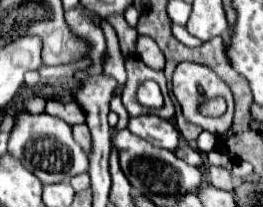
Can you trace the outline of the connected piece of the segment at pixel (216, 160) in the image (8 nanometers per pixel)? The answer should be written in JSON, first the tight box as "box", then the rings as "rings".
{"box":[207,150,232,172],"rings":[[[212,150],[207,154],[210,165],[226,168],[229,172],[232,170],[232,161],[218,150]]]}

